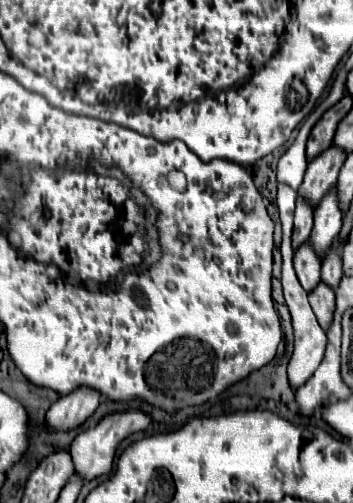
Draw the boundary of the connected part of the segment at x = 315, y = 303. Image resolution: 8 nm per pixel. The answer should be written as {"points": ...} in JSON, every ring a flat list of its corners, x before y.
{"points":[[320,282,310,294,308,294,308,300,310,300,310,306,320,322,320,326,326,330,328,324,332,322,332,314,334,314,334,290]]}

